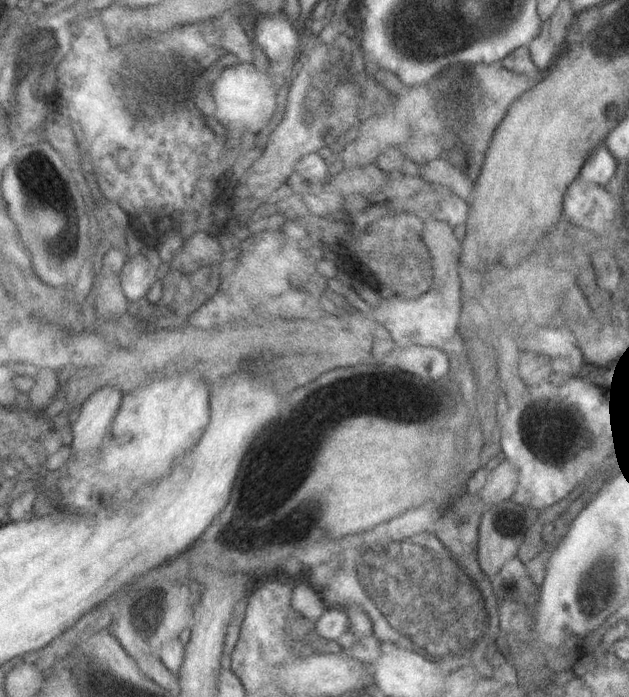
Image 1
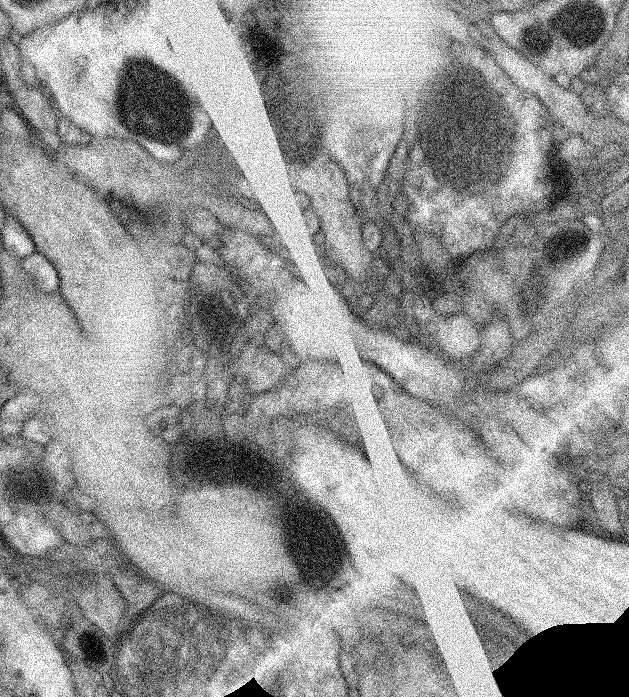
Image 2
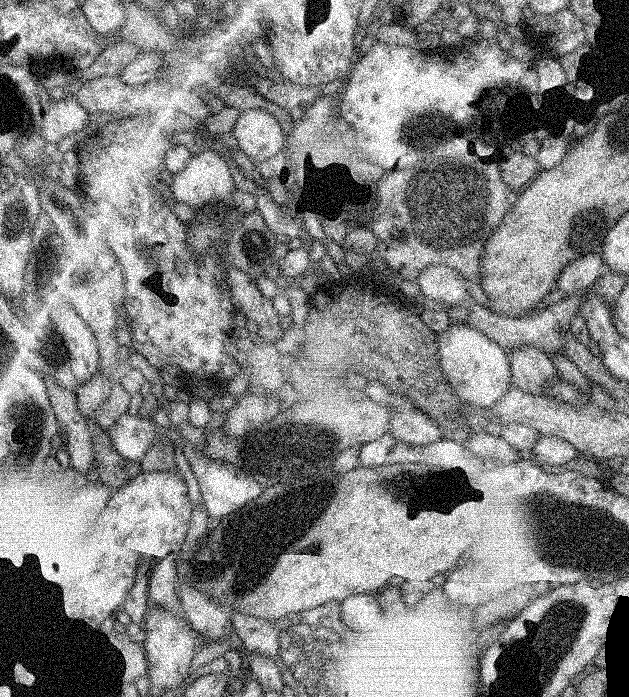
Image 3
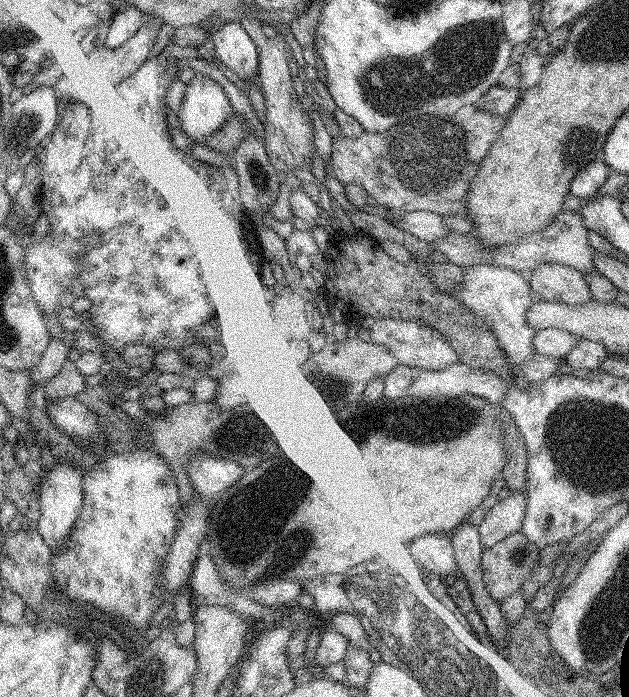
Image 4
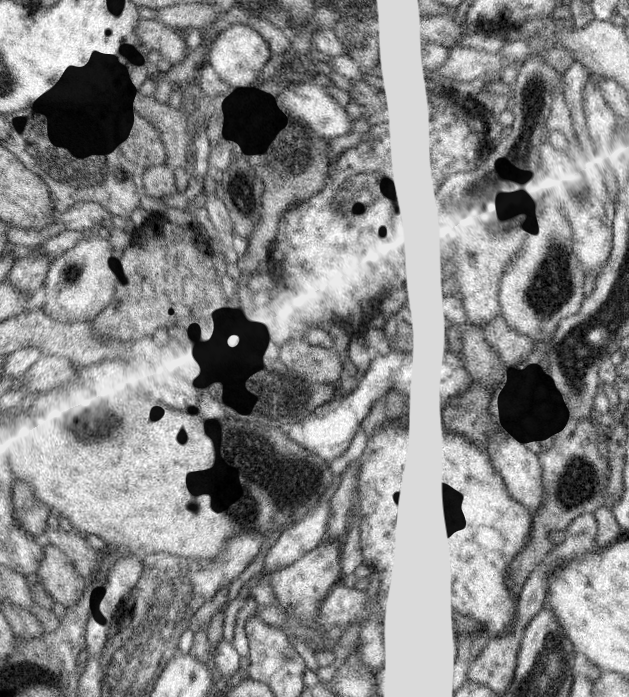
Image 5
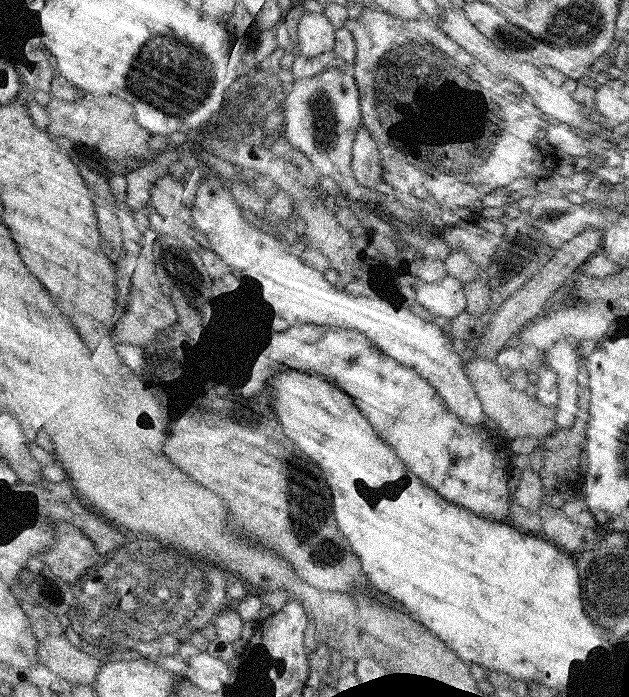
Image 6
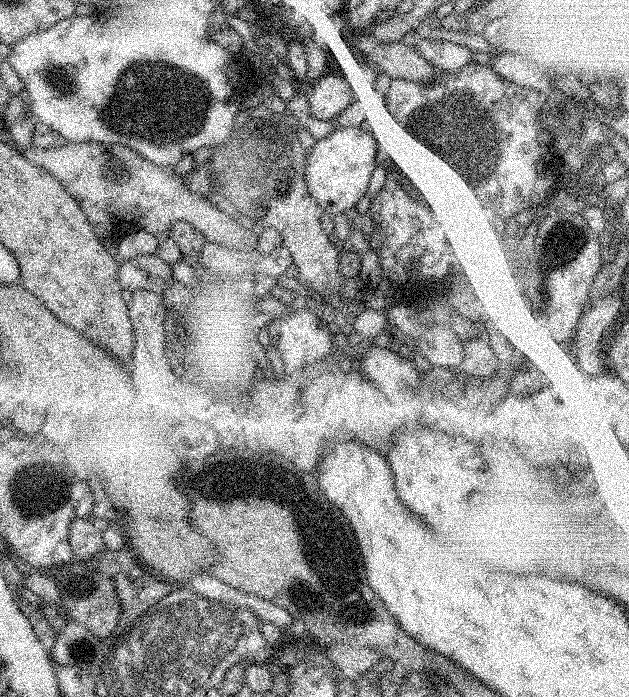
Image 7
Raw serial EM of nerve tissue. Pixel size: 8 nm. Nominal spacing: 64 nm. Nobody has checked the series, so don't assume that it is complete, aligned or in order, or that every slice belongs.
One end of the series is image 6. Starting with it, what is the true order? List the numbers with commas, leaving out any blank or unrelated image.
6, 2, 7, 1, 4, 3, 5

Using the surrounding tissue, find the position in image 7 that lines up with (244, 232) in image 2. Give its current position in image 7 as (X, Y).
(228, 254)

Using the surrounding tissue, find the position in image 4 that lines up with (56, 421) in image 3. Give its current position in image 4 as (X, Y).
(6, 410)

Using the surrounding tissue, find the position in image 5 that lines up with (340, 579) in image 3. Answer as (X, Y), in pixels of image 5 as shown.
(147, 530)

